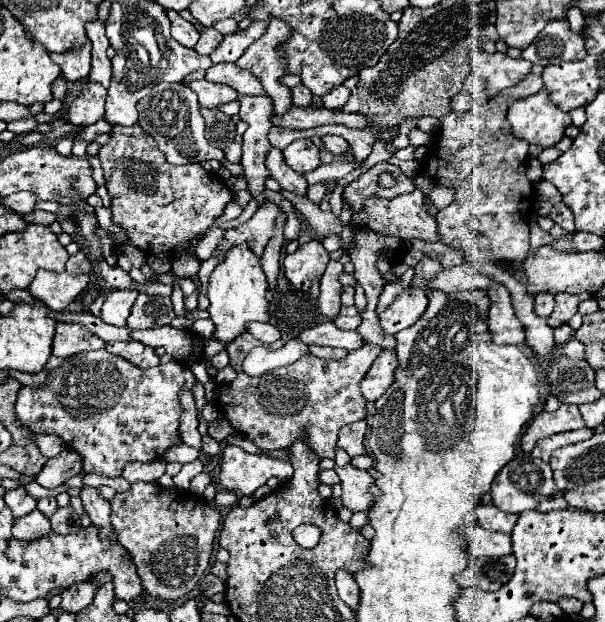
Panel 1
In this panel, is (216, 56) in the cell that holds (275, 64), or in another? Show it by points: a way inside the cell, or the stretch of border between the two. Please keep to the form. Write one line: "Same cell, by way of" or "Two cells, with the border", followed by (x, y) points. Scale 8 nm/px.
Two cells, with the border (236, 63), (245, 52), (245, 49), (267, 32), (267, 23)

